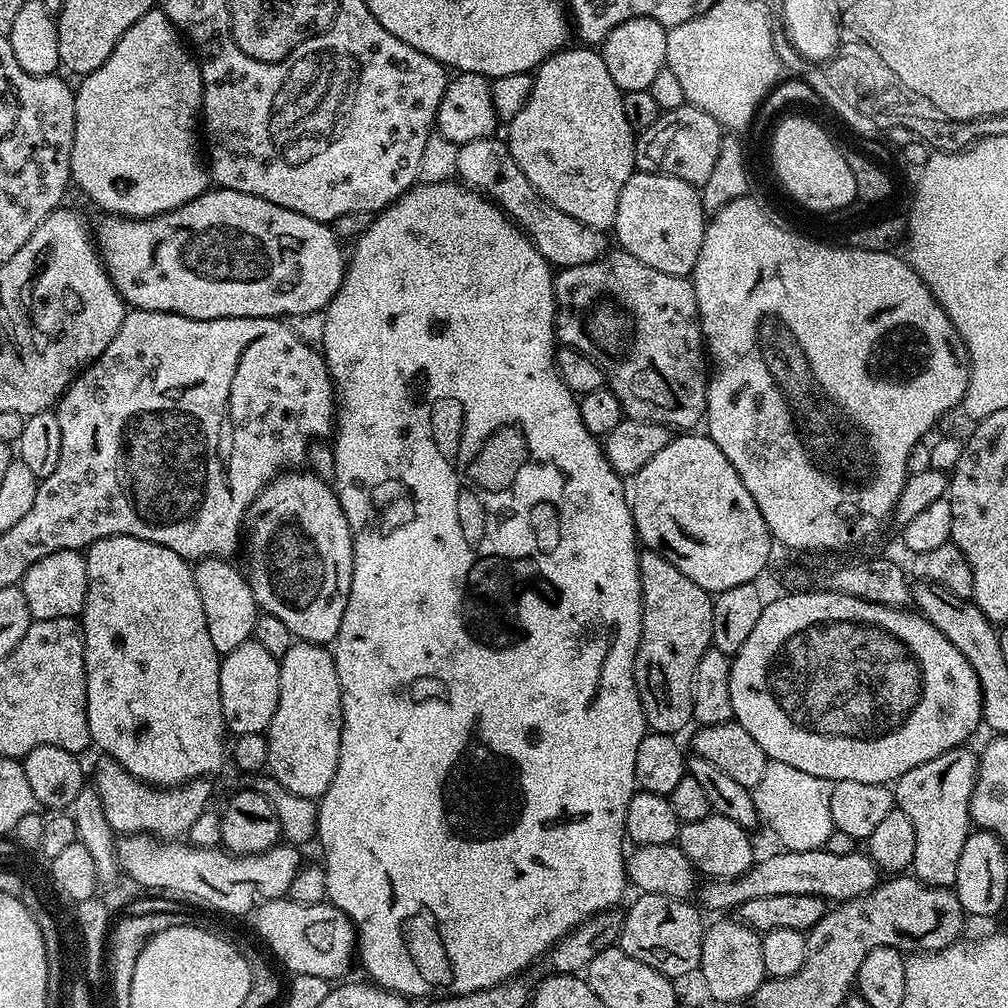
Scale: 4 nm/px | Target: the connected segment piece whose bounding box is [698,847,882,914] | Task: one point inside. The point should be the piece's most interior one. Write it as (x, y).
(835, 876)

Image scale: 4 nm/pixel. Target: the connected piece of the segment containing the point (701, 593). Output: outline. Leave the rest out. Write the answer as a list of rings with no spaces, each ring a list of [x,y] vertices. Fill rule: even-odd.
[[[647,550],[640,554],[640,589],[642,590],[642,634],[634,662],[634,678],[638,698],[642,702],[645,725],[654,732],[680,734],[692,719],[692,683],[694,670],[698,670],[698,658],[712,647],[712,601],[713,597],[698,582],[690,582],[678,566],[666,562],[656,552]]]

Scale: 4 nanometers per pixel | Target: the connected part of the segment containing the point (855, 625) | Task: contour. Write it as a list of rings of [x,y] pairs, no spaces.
[[[796,590],[791,594],[784,594],[781,600],[765,603],[762,610],[762,618],[758,618],[758,622],[754,622],[754,630],[750,630],[746,642],[742,642],[742,646],[736,651],[735,656],[731,657],[732,669],[730,670],[730,706],[735,723],[742,726],[742,730],[746,730],[746,734],[750,734],[750,738],[754,738],[754,742],[758,742],[758,746],[762,746],[762,750],[768,755],[769,760],[777,760],[778,762],[786,762],[786,766],[795,766],[797,770],[803,770],[806,774],[814,774],[814,778],[826,778],[830,781],[849,780],[850,782],[870,782],[871,784],[891,785],[893,782],[902,778],[902,774],[906,774],[906,770],[910,770],[914,766],[922,766],[922,762],[930,762],[930,758],[938,758],[938,754],[946,754],[946,750],[961,747],[972,736],[972,731],[976,727],[981,727],[984,711],[982,710],[982,690],[978,682],[978,676],[974,674],[974,670],[970,666],[970,662],[966,662],[966,658],[962,654],[962,650],[958,650],[958,646],[954,646],[954,642],[950,642],[950,638],[946,638],[946,634],[942,634],[942,630],[938,630],[931,622],[914,610],[905,610],[903,608],[891,608],[890,606],[882,606],[874,602],[866,602],[862,598],[854,598],[850,594],[842,594],[841,592],[829,592],[827,590],[819,590],[820,592],[812,592],[813,590]]]

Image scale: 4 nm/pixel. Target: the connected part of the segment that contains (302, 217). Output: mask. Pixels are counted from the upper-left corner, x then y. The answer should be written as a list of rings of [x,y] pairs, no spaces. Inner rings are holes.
[[[213,187],[198,198],[178,206],[173,212],[161,216],[152,216],[148,220],[132,220],[128,216],[103,217],[100,225],[95,225],[94,239],[96,247],[100,249],[100,258],[108,269],[108,277],[120,292],[125,305],[129,309],[158,310],[159,312],[177,312],[186,318],[195,320],[217,320],[231,316],[275,316],[277,318],[292,318],[288,316],[308,316],[311,312],[323,313],[334,294],[344,281],[346,267],[346,248],[339,236],[332,231],[325,221],[306,218],[306,214],[298,214],[294,210],[286,210],[286,206],[278,206],[274,202],[266,202],[266,198],[258,198],[254,194],[242,194],[238,190]]]

